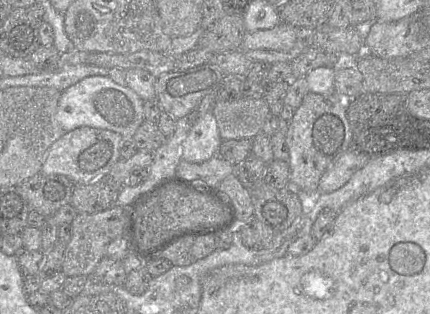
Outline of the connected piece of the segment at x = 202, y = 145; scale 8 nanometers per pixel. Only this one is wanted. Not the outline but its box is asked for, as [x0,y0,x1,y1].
[182,113,222,163]

